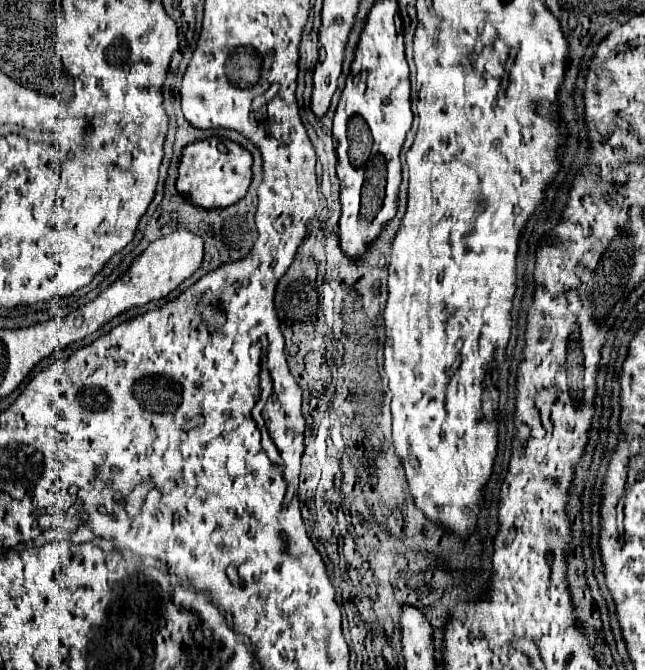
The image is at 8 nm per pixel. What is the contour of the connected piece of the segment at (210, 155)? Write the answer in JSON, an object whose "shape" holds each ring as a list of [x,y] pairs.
{"shape":[[[214,136],[214,138],[192,142],[182,152],[176,188],[194,206],[200,208],[230,206],[238,202],[238,198],[244,198],[250,182],[252,182],[252,156],[242,144]]]}

